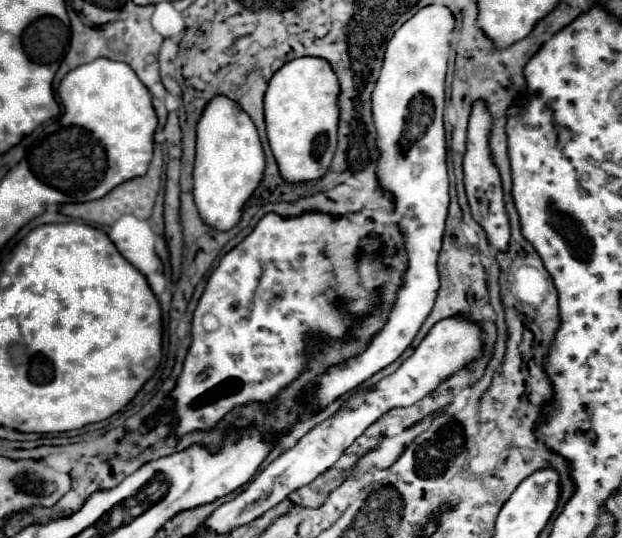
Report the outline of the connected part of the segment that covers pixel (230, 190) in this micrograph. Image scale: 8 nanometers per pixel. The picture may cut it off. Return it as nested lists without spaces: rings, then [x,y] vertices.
[[[214,97],[196,127],[194,203],[200,217],[216,231],[230,231],[264,175],[264,151],[252,119],[228,97]]]

